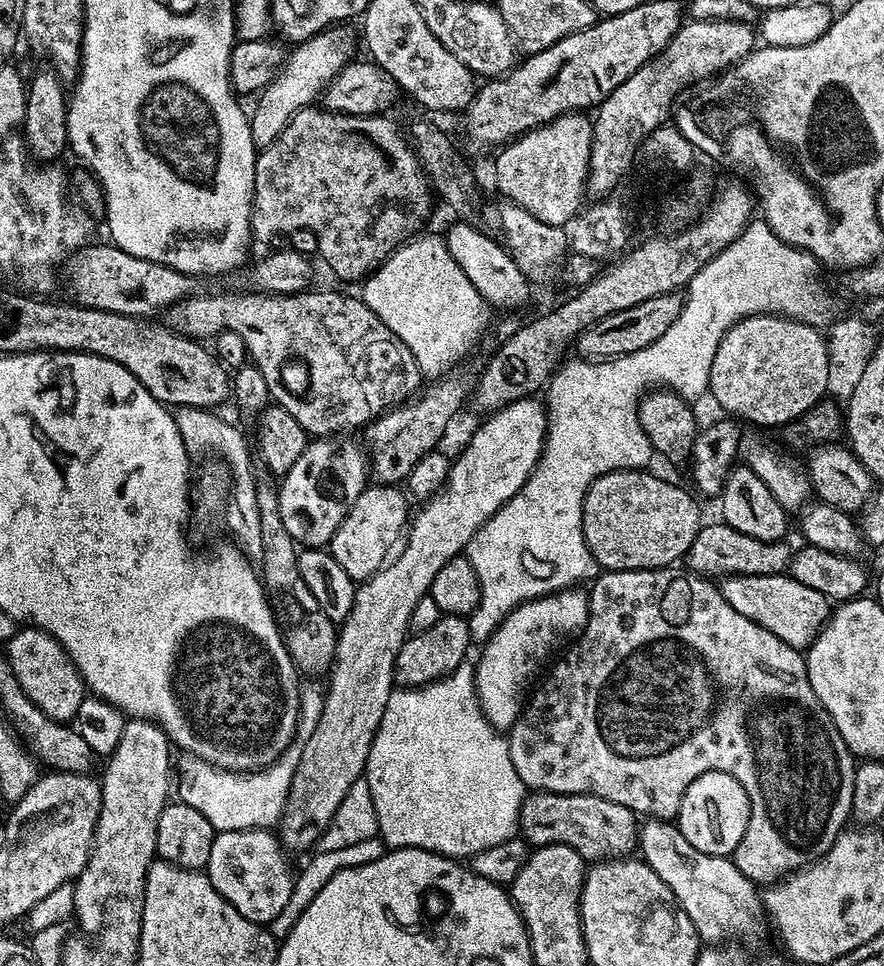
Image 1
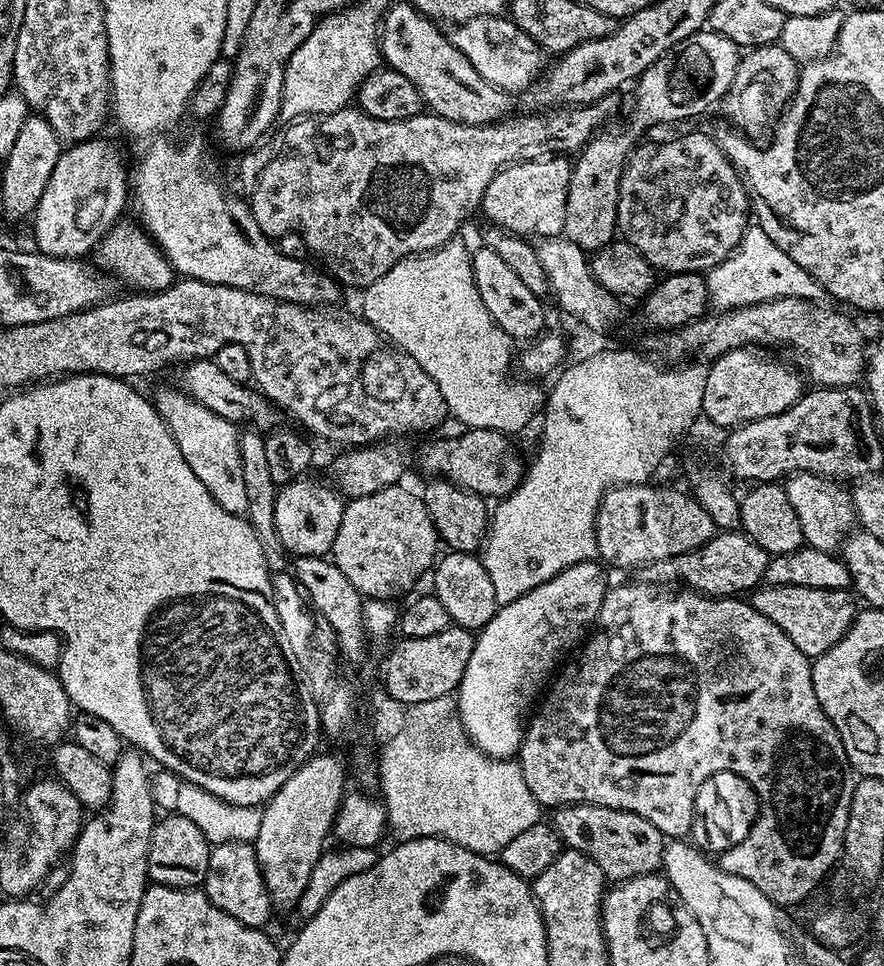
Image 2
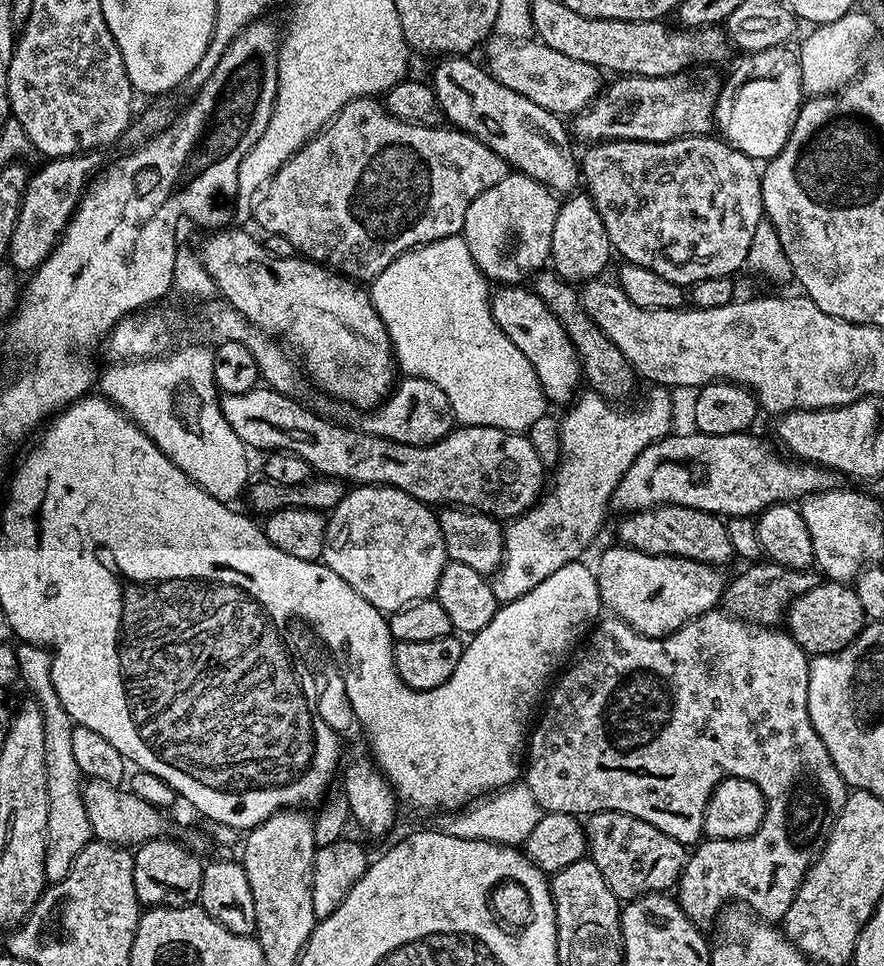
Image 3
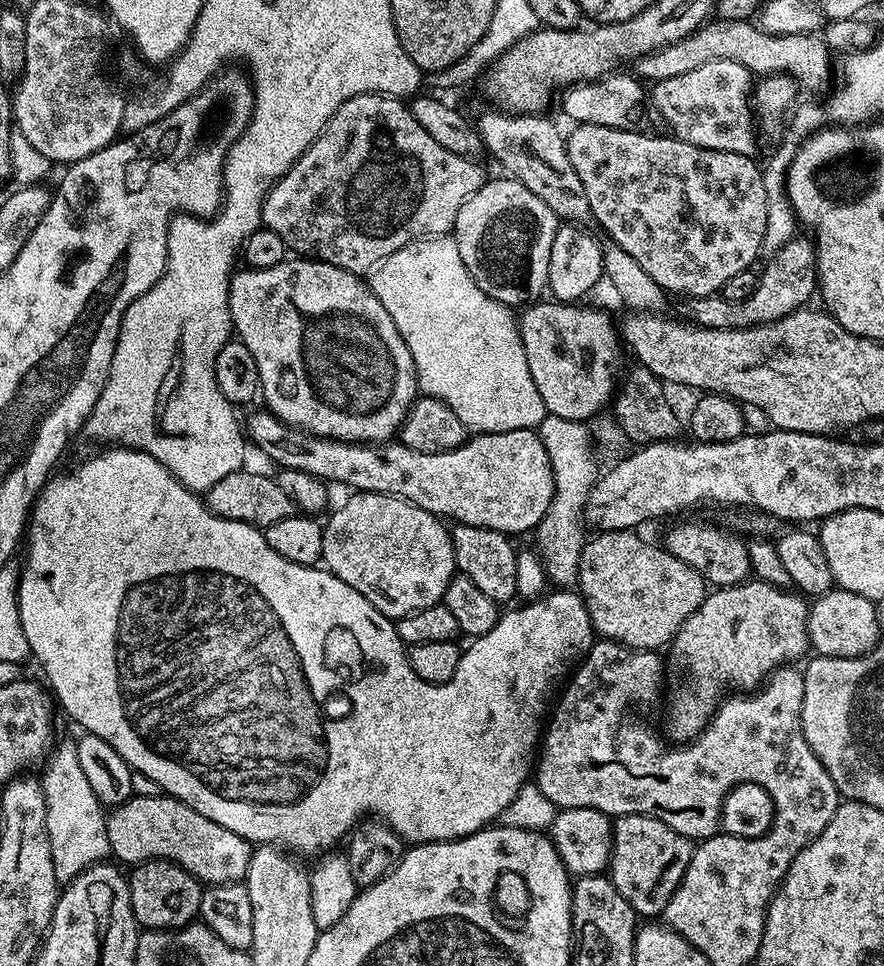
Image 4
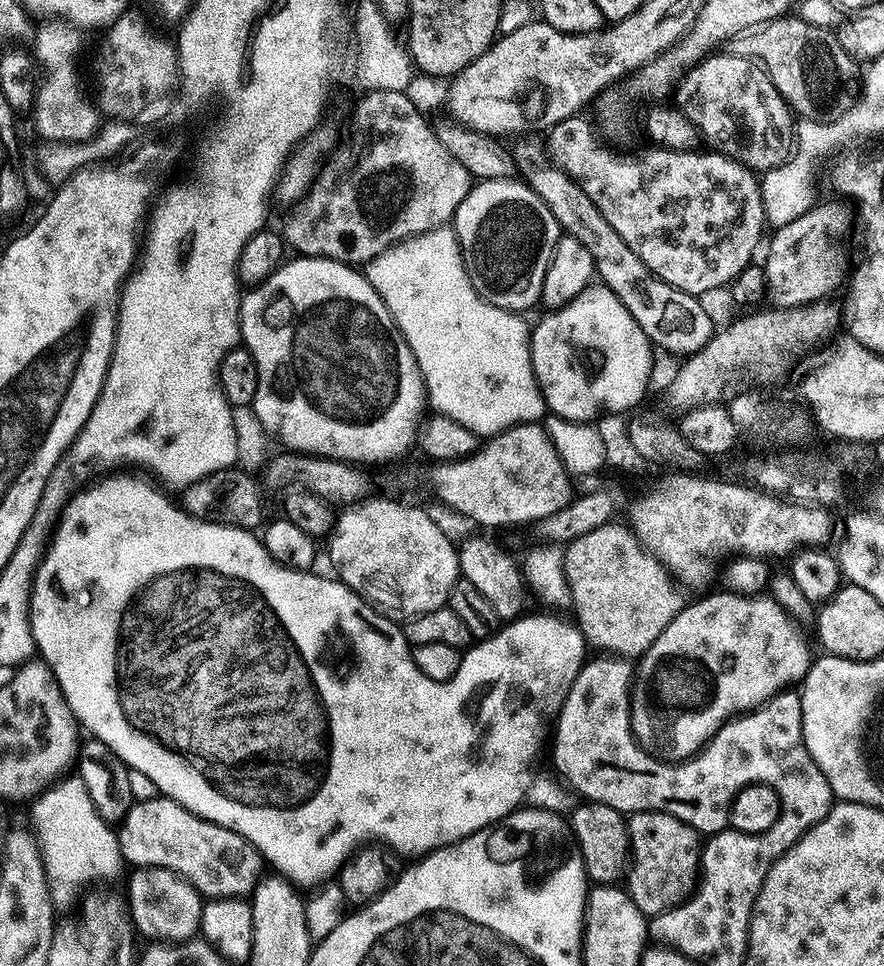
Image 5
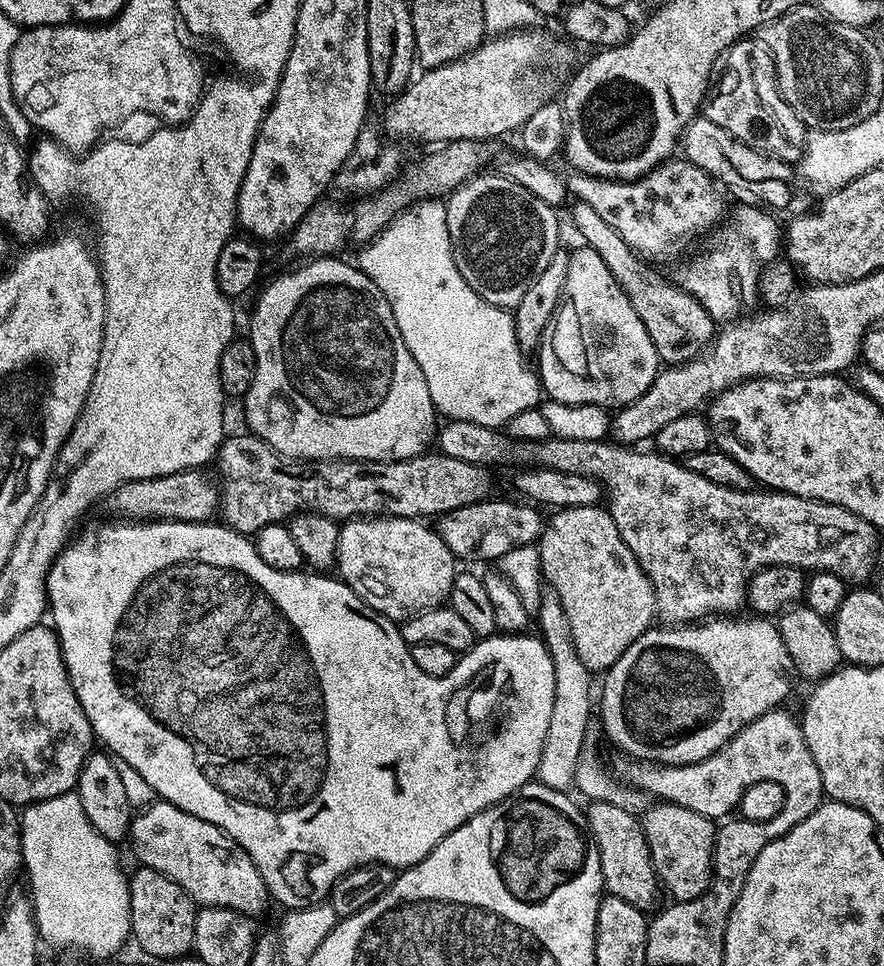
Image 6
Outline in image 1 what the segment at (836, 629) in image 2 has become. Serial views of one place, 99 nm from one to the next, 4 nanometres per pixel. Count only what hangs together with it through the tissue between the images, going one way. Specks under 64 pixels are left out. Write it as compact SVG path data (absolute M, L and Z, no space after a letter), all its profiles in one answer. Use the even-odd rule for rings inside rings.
M725 576L718 584L722 598L742 614L750 618L762 630L770 630L774 638L782 638L786 646L806 650L818 638L830 615L830 601L827 596L802 586L791 576Z

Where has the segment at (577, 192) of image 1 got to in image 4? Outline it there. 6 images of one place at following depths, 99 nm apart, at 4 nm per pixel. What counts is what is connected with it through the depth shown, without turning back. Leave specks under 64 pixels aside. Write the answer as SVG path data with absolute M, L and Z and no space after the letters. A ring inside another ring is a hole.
M511 178L503 179L489 179L468 199L462 210L458 210L454 239L458 246L458 254L462 254L462 262L466 262L466 270L470 270L470 278L478 282L478 290L509 306L527 306L539 301L543 297L540 295L545 295L548 287L550 246L554 246L558 218L554 210L546 207L542 198L530 194L530 190L522 186L522 182ZM519 204L532 212L520 212Z

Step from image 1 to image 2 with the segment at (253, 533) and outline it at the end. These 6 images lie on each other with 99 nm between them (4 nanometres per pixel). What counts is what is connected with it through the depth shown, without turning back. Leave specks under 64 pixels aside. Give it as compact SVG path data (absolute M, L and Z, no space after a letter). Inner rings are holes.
M179 387L160 388L154 395L156 413L166 422L174 442L178 442L178 450L182 450L182 458L186 458L186 466L198 474L198 482L206 486L208 493L222 506L222 510L233 512L236 516L244 516L248 510L245 483L243 481L242 458L239 452L239 435L237 425L230 423L226 418L218 418L214 410L206 410L194 398L190 398Z

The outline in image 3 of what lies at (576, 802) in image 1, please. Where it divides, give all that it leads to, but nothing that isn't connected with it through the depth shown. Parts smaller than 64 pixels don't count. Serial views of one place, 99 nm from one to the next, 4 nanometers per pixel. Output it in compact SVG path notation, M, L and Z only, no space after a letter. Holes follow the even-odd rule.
M593 812L587 817L584 832L588 835L587 855L602 870L606 886L620 901L637 900L652 892L667 893L677 887L686 848L670 838L670 834L662 834L658 826L650 826L650 822L642 822L625 812Z

